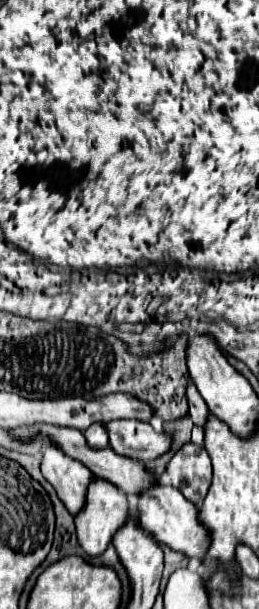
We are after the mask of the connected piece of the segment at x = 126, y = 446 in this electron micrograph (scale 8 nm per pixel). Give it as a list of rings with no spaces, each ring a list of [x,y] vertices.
[[[136,419],[110,421],[108,425],[110,445],[120,455],[130,455],[132,459],[142,459],[144,463],[158,459],[172,447],[172,437],[166,433],[156,433],[150,423]]]

